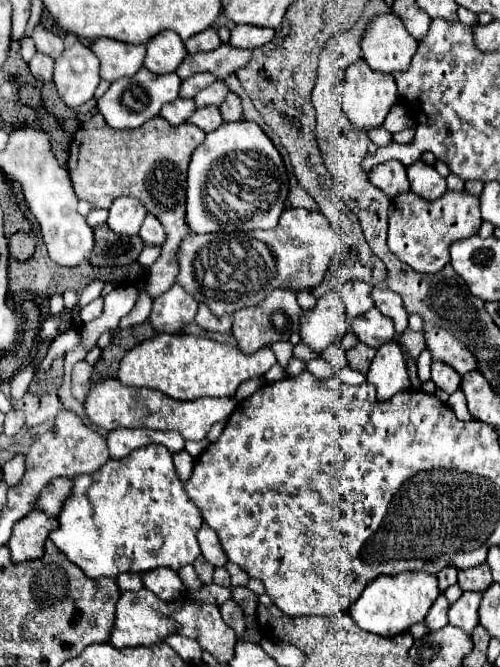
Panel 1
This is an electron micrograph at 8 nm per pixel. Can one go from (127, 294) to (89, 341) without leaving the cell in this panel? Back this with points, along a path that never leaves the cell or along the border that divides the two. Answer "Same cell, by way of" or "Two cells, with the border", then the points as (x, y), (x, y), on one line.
Same cell, by way of (110, 318)

